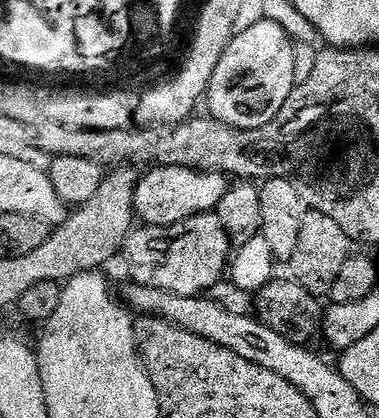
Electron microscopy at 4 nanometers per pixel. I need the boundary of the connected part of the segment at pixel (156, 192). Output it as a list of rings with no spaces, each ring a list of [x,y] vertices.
[[[154,166],[141,177],[134,191],[134,211],[146,226],[172,226],[205,212],[214,212],[224,198],[228,177],[222,172],[197,172],[184,166]]]

